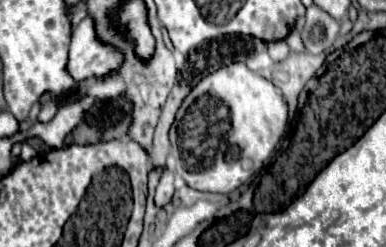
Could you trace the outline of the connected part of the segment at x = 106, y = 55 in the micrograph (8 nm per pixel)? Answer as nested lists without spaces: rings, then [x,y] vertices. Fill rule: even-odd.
[[[86,16],[74,28],[72,34],[68,72],[76,82],[88,78],[102,78],[124,64],[124,52],[112,44],[98,40],[94,26],[96,26],[94,18]]]

